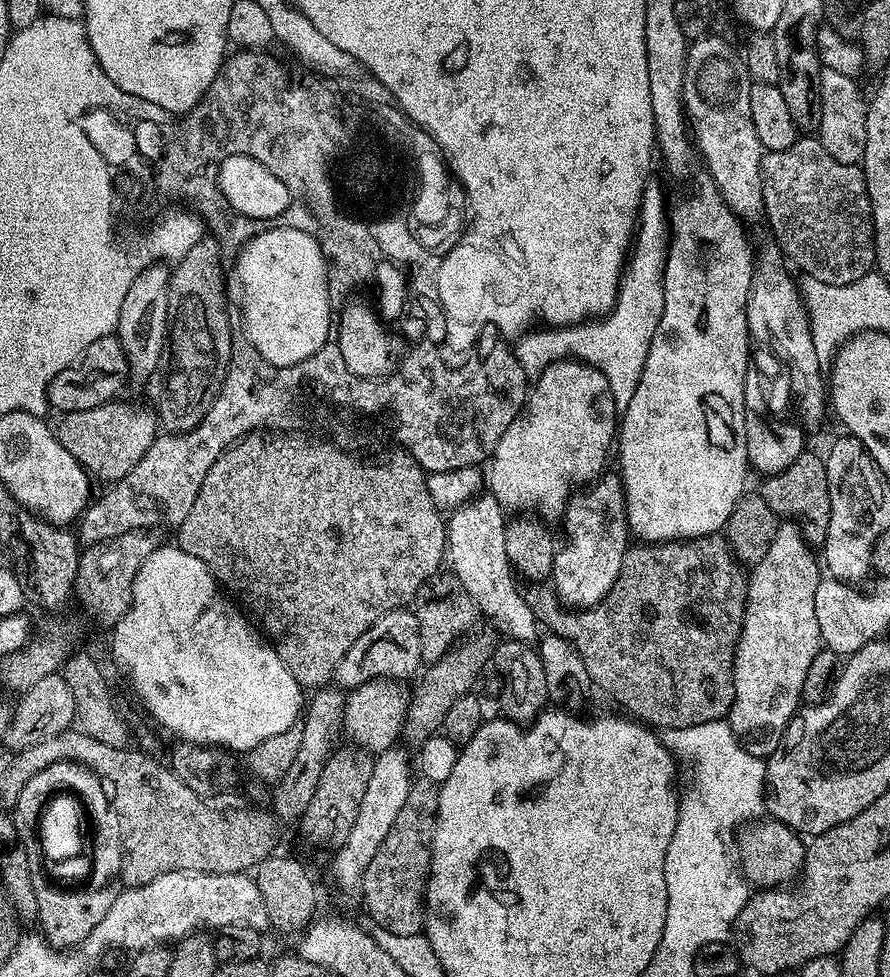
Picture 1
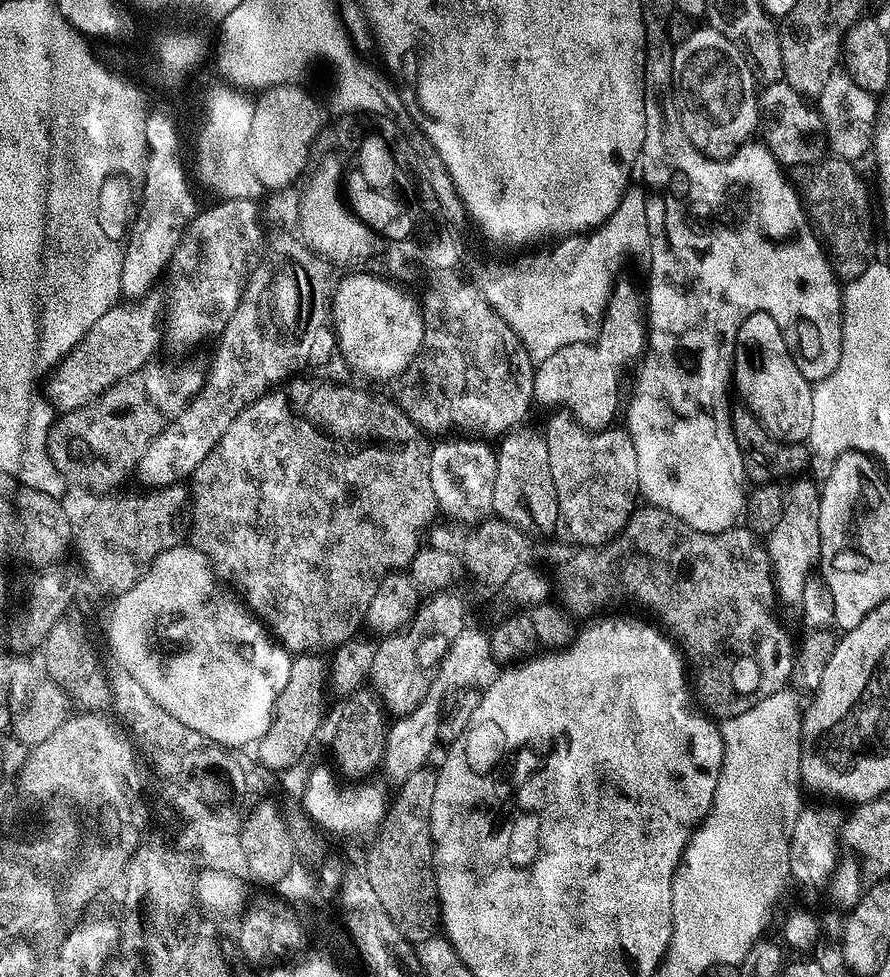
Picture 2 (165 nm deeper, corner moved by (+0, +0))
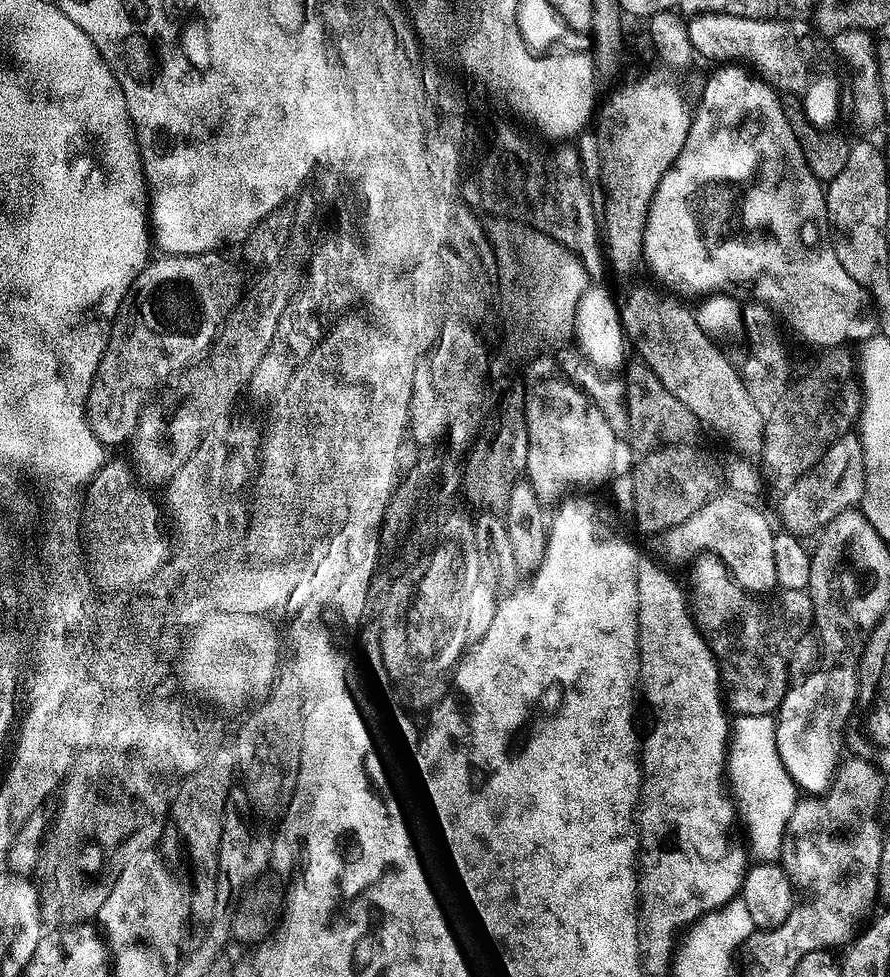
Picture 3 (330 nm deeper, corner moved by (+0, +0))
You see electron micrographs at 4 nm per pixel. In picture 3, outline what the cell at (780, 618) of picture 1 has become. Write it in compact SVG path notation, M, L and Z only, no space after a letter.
M849 434L838 438L838 442L834 446L830 446L830 450L826 450L824 457L815 464L806 474L802 474L802 478L798 478L798 482L794 482L794 486L790 491L783 493L779 499L780 502L780 520L784 523L782 526L785 533L791 533L799 538L807 538L806 536L819 533L827 528L828 523L838 514L855 509L864 498L864 448L860 444L860 437L856 434Z

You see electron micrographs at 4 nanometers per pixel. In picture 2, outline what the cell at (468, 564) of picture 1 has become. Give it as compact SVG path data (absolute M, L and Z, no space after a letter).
M440 438L440 440L431 445L430 451L428 453L428 469L430 470L430 486L434 486L434 498L436 499L436 506L437 509L441 513L444 512L446 515L445 517L451 518L453 521L456 522L479 522L492 512L492 495L494 494L494 478L496 477L496 454L493 448L493 445L488 445L491 443L485 442L483 439L480 438L470 438L474 440L444 440L448 438Z

